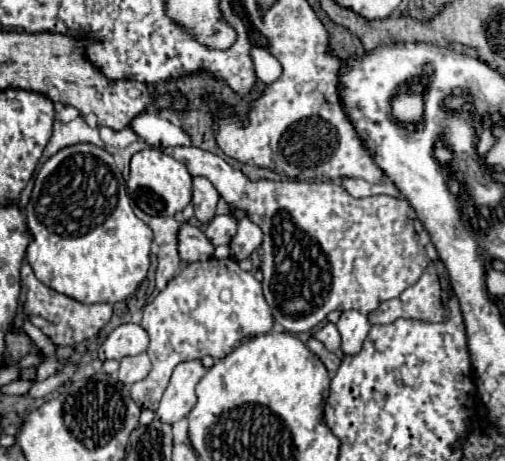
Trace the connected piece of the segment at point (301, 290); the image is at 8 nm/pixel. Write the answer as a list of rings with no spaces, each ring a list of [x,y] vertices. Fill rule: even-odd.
[[[175,147],[171,155],[187,165],[193,177],[209,179],[217,193],[233,209],[243,211],[255,225],[261,227],[263,243],[259,247],[259,255],[263,261],[263,295],[271,307],[275,323],[279,323],[289,333],[315,329],[331,311],[357,309],[369,315],[383,301],[399,297],[409,285],[413,285],[431,261],[431,237],[403,197],[395,199],[387,195],[375,195],[355,199],[335,181],[253,181],[243,171],[229,165],[223,157],[197,147]]]

